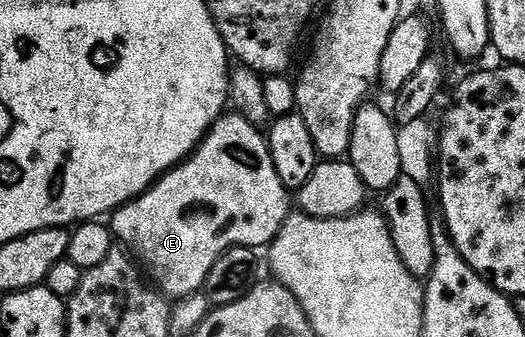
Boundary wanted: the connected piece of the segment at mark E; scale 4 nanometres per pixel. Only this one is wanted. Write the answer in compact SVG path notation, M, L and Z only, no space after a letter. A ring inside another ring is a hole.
M227 112L216 120L210 134L186 162L168 170L140 198L119 207L110 215L109 225L112 235L124 242L120 243L138 259L150 281L168 299L178 300L202 291L205 276L209 276L213 264L217 264L217 260L229 248L270 247L271 241L279 235L279 230L292 213L293 207L287 198L290 198L289 192L281 184L277 168L273 168L273 156L264 131L242 114Z

